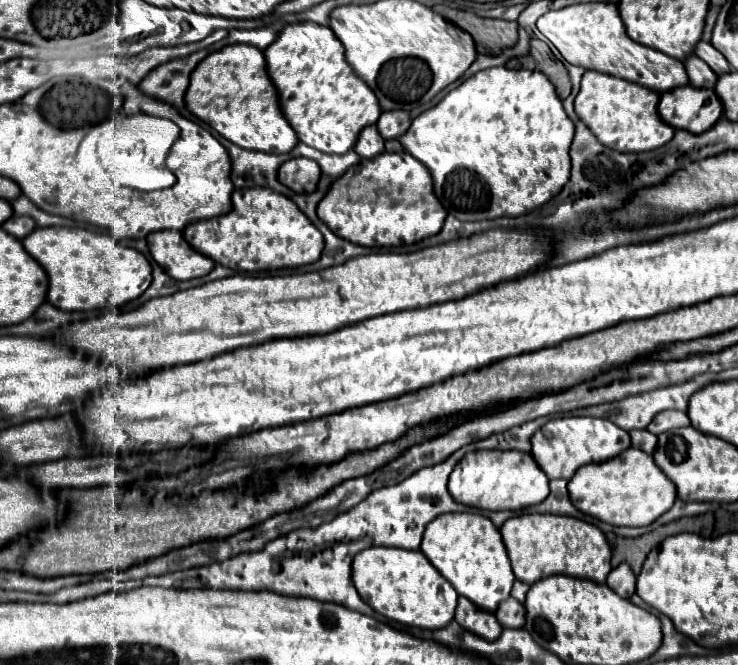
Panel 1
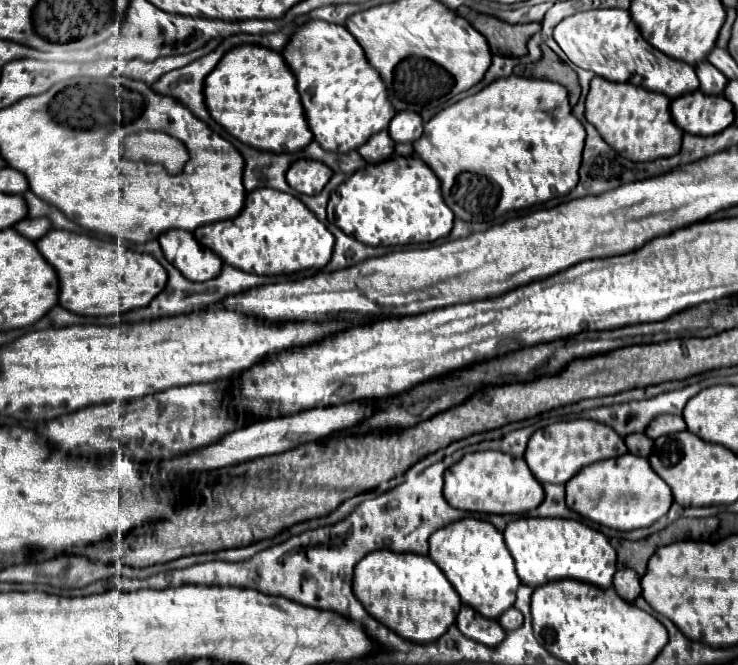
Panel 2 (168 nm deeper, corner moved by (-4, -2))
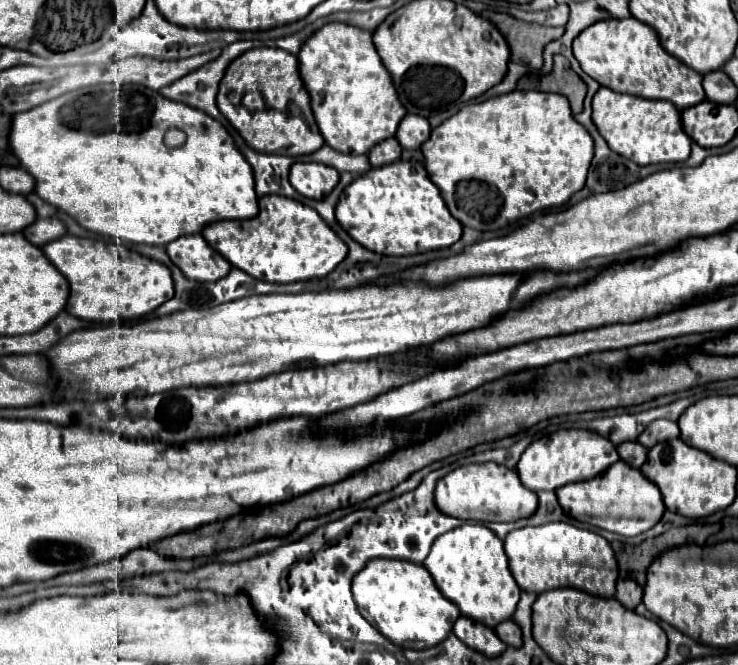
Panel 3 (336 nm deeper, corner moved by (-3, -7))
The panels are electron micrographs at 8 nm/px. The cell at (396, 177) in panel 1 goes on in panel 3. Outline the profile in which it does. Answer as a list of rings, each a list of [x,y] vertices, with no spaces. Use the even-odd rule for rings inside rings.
[[[395,161],[359,175],[339,197],[335,217],[363,247],[383,255],[413,255],[449,247],[461,237],[461,223],[449,213],[423,163]]]

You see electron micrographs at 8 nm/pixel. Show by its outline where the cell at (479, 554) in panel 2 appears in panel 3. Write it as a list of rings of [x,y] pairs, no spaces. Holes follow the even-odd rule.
[[[465,523],[441,535],[433,543],[423,565],[429,569],[439,591],[459,607],[461,615],[467,615],[491,629],[495,629],[503,619],[513,617],[521,589],[509,571],[503,541],[487,527]]]

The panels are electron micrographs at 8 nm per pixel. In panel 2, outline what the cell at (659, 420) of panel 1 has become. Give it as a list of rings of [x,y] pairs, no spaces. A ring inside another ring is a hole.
[[[662,414],[658,418],[654,418],[648,428],[646,428],[646,436],[656,440],[658,436],[664,436],[664,434],[672,434],[672,432],[682,432],[686,430],[686,422],[682,416],[674,416],[674,414]]]

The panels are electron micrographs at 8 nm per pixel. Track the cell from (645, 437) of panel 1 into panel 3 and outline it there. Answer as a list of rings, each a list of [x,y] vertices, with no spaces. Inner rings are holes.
[[[627,441],[627,443],[621,443],[619,447],[617,447],[617,453],[619,453],[619,457],[625,461],[625,463],[629,463],[631,467],[641,467],[643,463],[645,463],[645,459],[647,459],[647,449],[639,443],[639,441]]]

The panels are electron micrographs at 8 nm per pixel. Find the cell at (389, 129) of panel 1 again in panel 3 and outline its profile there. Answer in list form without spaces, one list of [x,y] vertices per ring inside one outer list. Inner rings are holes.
[[[405,115],[403,121],[397,127],[395,137],[399,139],[399,145],[403,149],[419,149],[431,133],[429,121],[421,115]]]

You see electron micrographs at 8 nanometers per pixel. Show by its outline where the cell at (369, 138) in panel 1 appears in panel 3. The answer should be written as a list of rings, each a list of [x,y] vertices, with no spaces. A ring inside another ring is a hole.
[[[395,137],[385,139],[383,143],[377,143],[377,145],[369,151],[369,163],[371,163],[371,167],[389,165],[389,163],[397,161],[399,157],[401,157],[401,145],[397,143]]]

